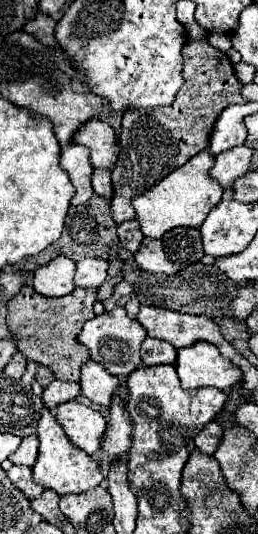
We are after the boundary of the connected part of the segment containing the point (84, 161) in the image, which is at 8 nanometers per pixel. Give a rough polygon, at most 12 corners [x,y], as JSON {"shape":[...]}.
{"shape":[[62,147],[60,165],[76,187],[72,205],[92,197],[88,147]]}

